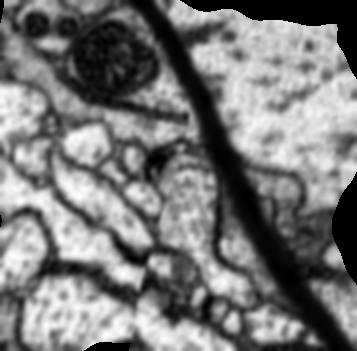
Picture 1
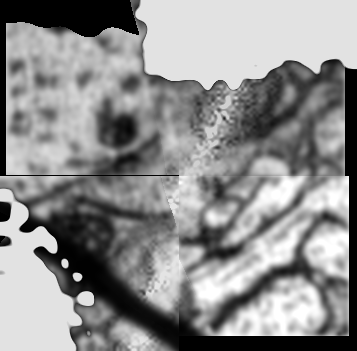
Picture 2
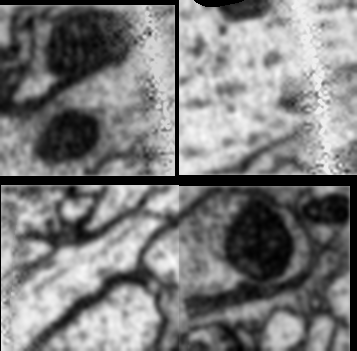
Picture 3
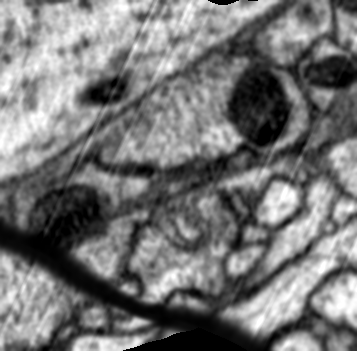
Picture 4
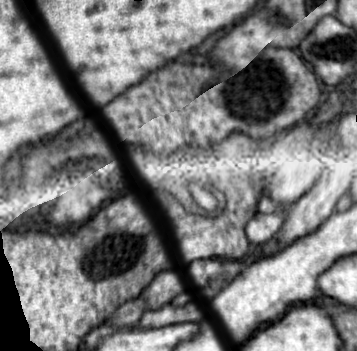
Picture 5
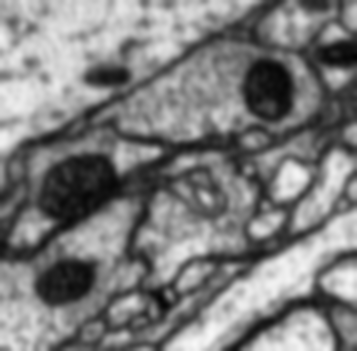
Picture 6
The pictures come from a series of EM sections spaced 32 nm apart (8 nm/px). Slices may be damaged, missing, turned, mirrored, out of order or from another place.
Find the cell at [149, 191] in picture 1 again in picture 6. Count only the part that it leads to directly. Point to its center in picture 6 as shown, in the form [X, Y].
[263, 227]

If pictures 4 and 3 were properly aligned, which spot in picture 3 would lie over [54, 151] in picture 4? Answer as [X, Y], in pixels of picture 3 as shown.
[254, 148]

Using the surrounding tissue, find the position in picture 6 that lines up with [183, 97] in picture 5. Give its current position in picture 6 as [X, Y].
[231, 71]

